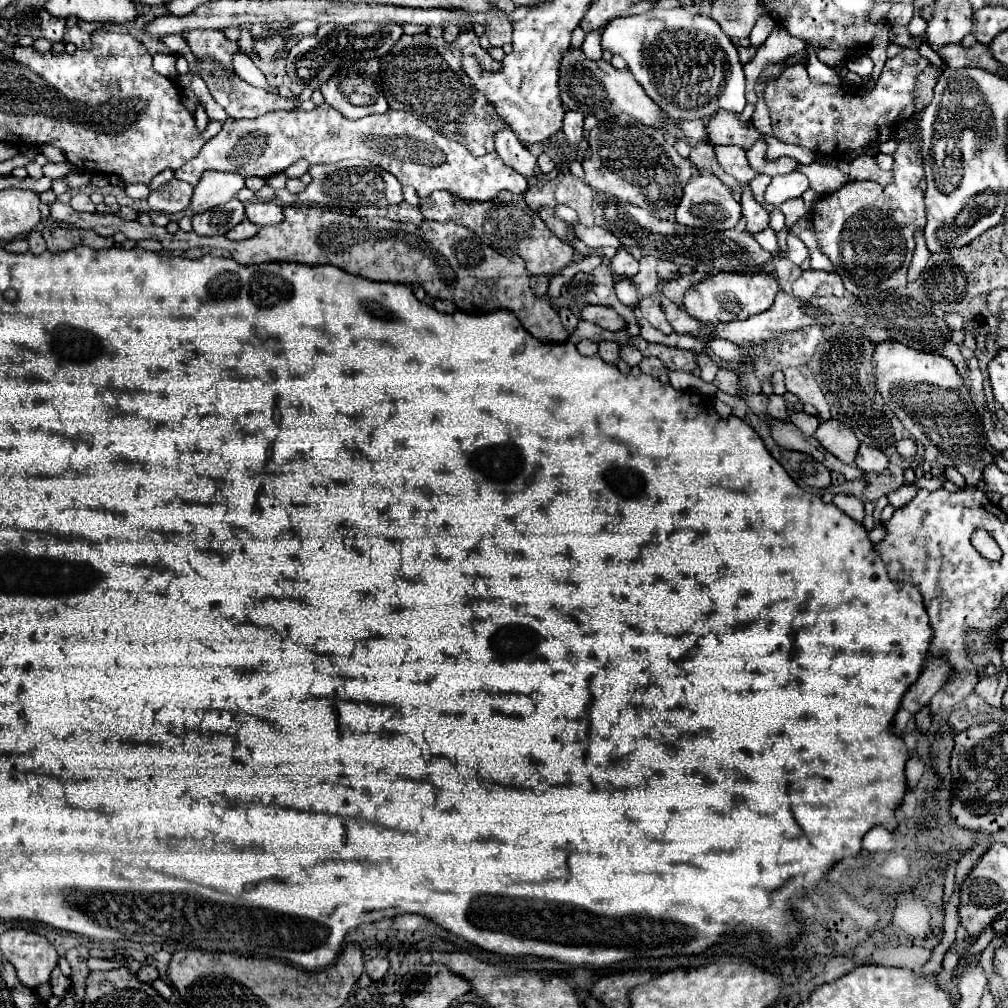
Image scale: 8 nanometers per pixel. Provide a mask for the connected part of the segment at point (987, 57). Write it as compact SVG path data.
M975 42L969 48L947 44L947 46L939 48L937 54L951 68L955 68L955 62L957 62L957 68L961 68L961 66L977 66L977 68L983 68L983 70L989 70L989 72L999 72L999 68L1001 68L1001 64L991 56L989 46L979 44L979 42Z

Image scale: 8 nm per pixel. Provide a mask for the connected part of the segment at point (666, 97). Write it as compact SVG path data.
M683 8L673 10L649 10L631 18L615 18L603 30L601 38L603 50L611 50L613 54L621 54L633 72L635 80L645 88L647 96L663 108L673 120L695 120L713 116L719 108L741 112L747 104L745 100L745 74L743 64L739 60L737 46L733 40L721 30L721 26L709 16L695 16Z

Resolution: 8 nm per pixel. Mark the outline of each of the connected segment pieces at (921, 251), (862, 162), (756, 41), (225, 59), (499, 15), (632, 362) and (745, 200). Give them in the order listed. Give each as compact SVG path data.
M921 234L917 236L917 248L913 252L913 260L911 260L911 266L909 266L909 272L907 272L907 282L915 282L917 276L923 272L927 260L929 260L931 252L927 250L927 244L925 240L921 238Z
M863 154L859 158L850 161L850 179L855 180L873 180L877 184L883 184L887 186L891 180L893 180L893 174L891 172L885 172L877 166L875 158L869 156L869 154Z
M761 14L759 16L759 20L757 20L757 24L755 24L755 28L753 28L753 32L750 34L750 42L757 48L757 46L761 46L765 40L767 40L767 36L771 34L771 30L775 28L777 24L775 24L775 20L769 16L769 14Z
M191 30L181 34L189 44L195 58L217 58L221 64L231 64L233 52L239 50L237 42L225 38L221 30Z
M493 12L483 20L485 34L491 46L503 46L511 42L511 22L503 12Z
M623 346L621 348L621 360L625 360L629 366L639 366L639 362L643 360L641 352L635 348L635 346Z
M749 186L741 194L741 206L743 206L743 218L747 220L747 230L751 234L757 234L769 226L769 212L753 198Z

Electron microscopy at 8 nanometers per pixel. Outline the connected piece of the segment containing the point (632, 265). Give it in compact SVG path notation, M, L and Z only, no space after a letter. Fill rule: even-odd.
M621 248L621 250L617 252L617 256L611 260L611 270L613 270L613 274L617 274L617 276L633 278L633 276L637 274L637 270L639 270L639 262Z

